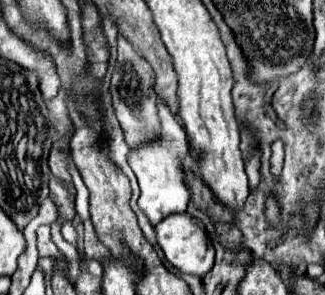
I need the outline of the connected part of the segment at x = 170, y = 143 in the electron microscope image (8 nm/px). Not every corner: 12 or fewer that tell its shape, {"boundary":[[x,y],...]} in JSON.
{"boundary":[[157,93],[157,139],[129,149],[139,209],[185,213],[187,133]]}

